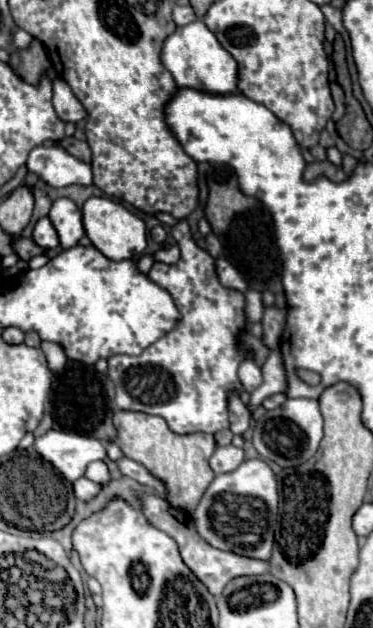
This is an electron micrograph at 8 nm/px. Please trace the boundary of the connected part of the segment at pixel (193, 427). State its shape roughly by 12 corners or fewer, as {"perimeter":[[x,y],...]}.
{"perimeter":[[173,228],[177,264],[149,276],[179,322],[111,356],[119,408],[177,434],[229,428],[245,296]]}

